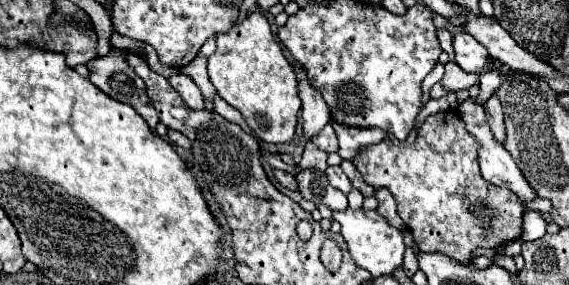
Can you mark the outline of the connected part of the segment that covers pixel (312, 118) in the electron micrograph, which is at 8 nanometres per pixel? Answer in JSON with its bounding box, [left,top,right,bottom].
[291,64,331,138]

